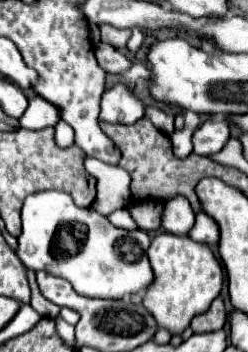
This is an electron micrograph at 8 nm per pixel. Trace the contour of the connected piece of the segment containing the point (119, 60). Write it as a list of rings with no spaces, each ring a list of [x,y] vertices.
[[[100,42],[95,46],[94,53],[99,65],[107,73],[120,74],[132,66],[132,62],[124,54],[118,54],[111,45]]]

